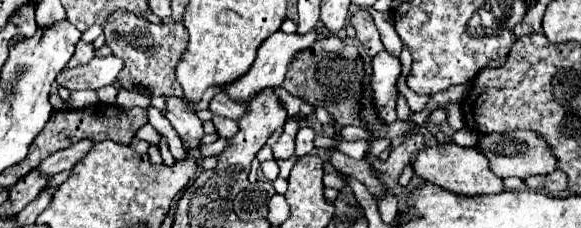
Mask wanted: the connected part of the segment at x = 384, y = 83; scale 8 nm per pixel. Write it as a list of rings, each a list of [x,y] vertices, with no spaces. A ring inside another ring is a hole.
[[[379,52],[373,58],[373,74],[371,74],[371,92],[373,92],[373,108],[383,124],[391,124],[397,120],[395,100],[397,100],[397,78],[401,74],[399,58],[393,58],[389,52]]]

